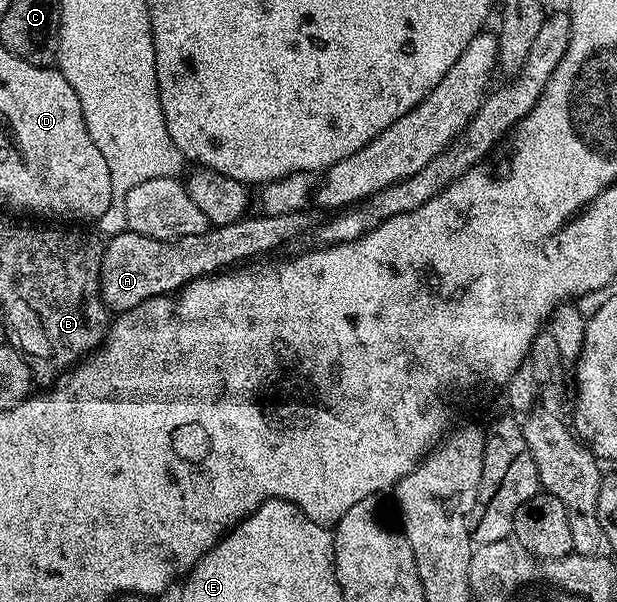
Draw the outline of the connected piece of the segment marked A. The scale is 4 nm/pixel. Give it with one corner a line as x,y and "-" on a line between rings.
321,208
296,210
283,216
267,216
257,212
231,224
210,226
201,234
173,238
169,242
143,236
131,229
124,230
123,233
108,239
103,246
101,295
105,307
114,315
119,315
143,304
143,300
151,300
164,294
176,294
188,282
210,274
220,274
238,264
272,255
269,254
272,250
277,250
304,234
305,237
312,235
326,218
326,211

